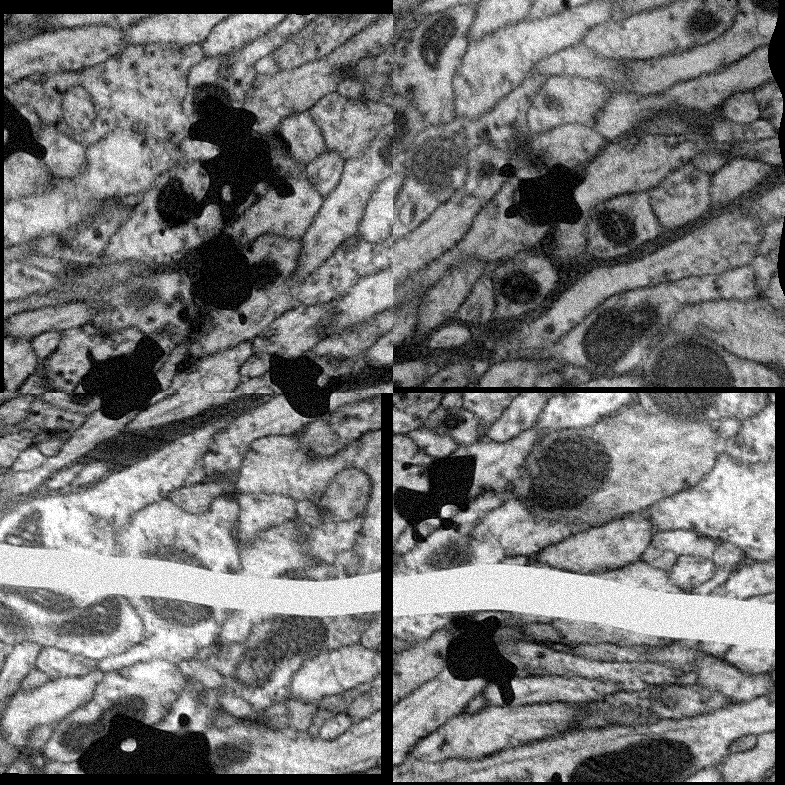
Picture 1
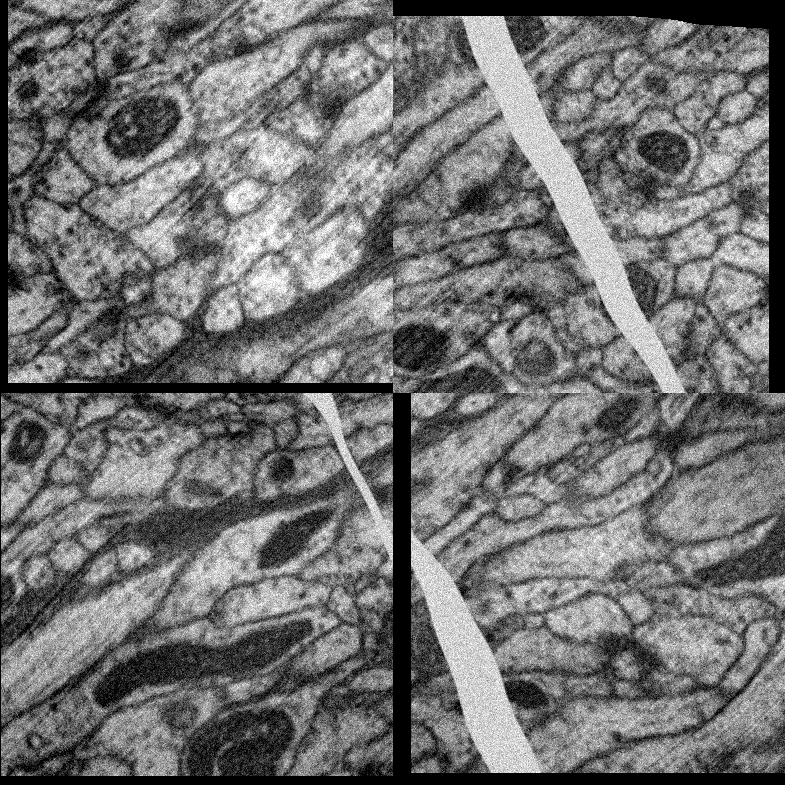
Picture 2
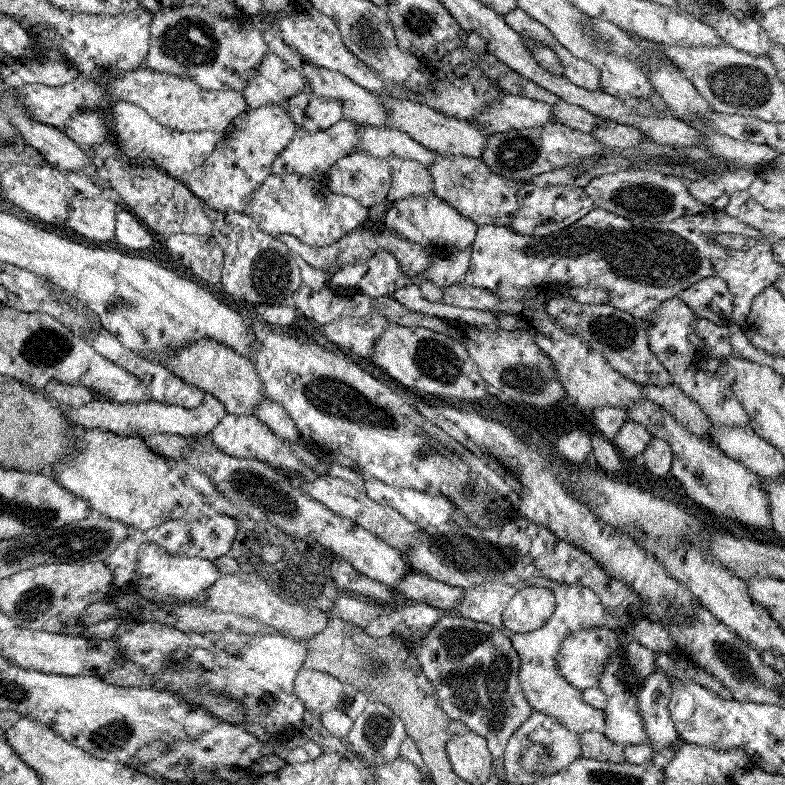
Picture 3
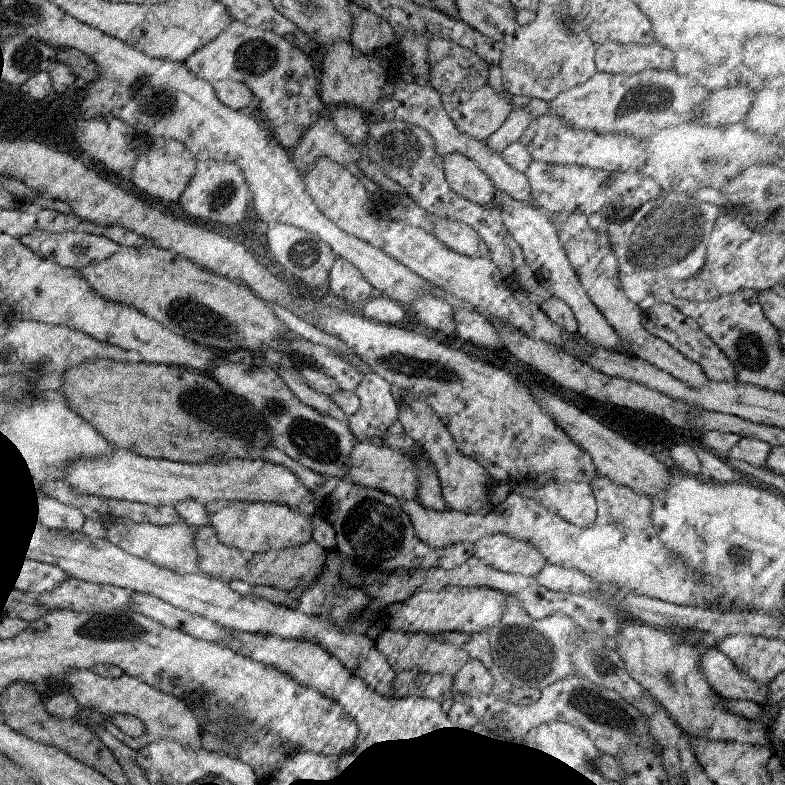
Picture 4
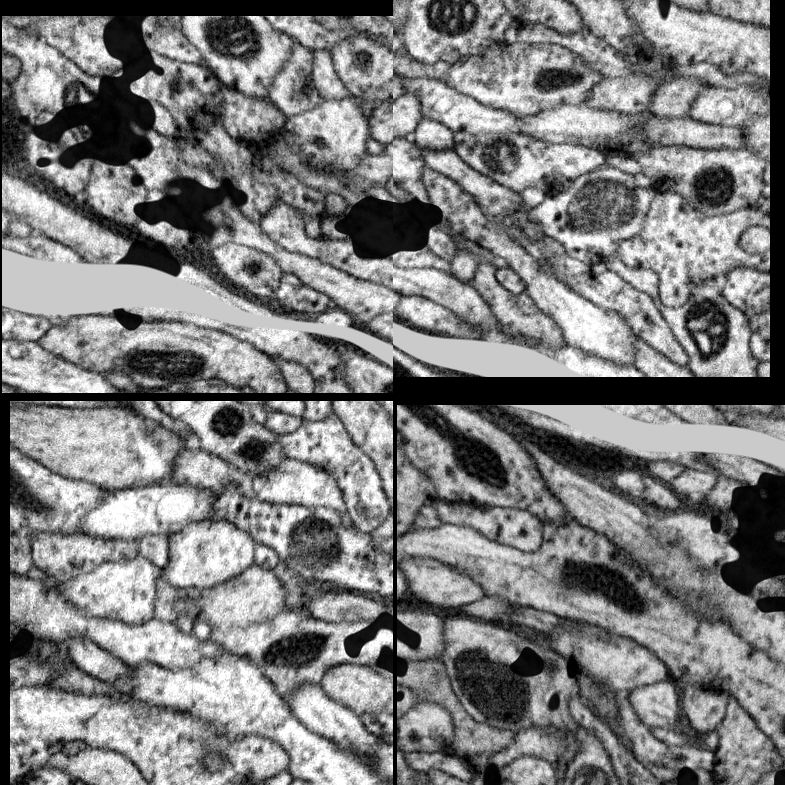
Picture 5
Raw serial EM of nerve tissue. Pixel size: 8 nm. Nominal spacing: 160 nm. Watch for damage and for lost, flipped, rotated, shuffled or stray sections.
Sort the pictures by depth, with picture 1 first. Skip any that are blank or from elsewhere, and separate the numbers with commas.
1, 4, 5, 2, 3

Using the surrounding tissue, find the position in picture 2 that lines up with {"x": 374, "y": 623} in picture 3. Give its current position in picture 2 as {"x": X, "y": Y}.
{"x": 343, "y": 697}

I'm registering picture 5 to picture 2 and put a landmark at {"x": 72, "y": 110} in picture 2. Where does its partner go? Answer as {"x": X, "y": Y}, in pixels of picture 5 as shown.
{"x": 295, "y": 20}

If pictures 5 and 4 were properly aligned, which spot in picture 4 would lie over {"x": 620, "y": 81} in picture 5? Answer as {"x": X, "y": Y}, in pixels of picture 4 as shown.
{"x": 697, "y": 99}

